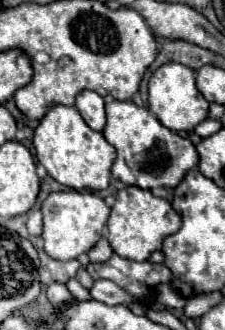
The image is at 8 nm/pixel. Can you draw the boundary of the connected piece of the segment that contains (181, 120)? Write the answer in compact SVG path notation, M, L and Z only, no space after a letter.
M161 65L149 79L149 109L171 131L193 131L209 117L209 103L195 85L195 71L185 65Z

